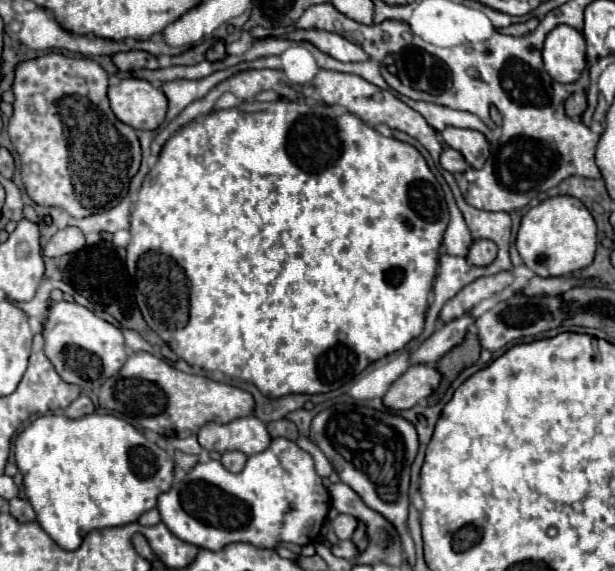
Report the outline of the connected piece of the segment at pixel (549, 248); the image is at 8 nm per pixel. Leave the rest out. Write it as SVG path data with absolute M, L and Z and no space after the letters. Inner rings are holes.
M558 195L530 209L520 223L516 235L518 253L528 269L538 277L564 277L588 267L596 253L596 223L586 205L568 195Z

